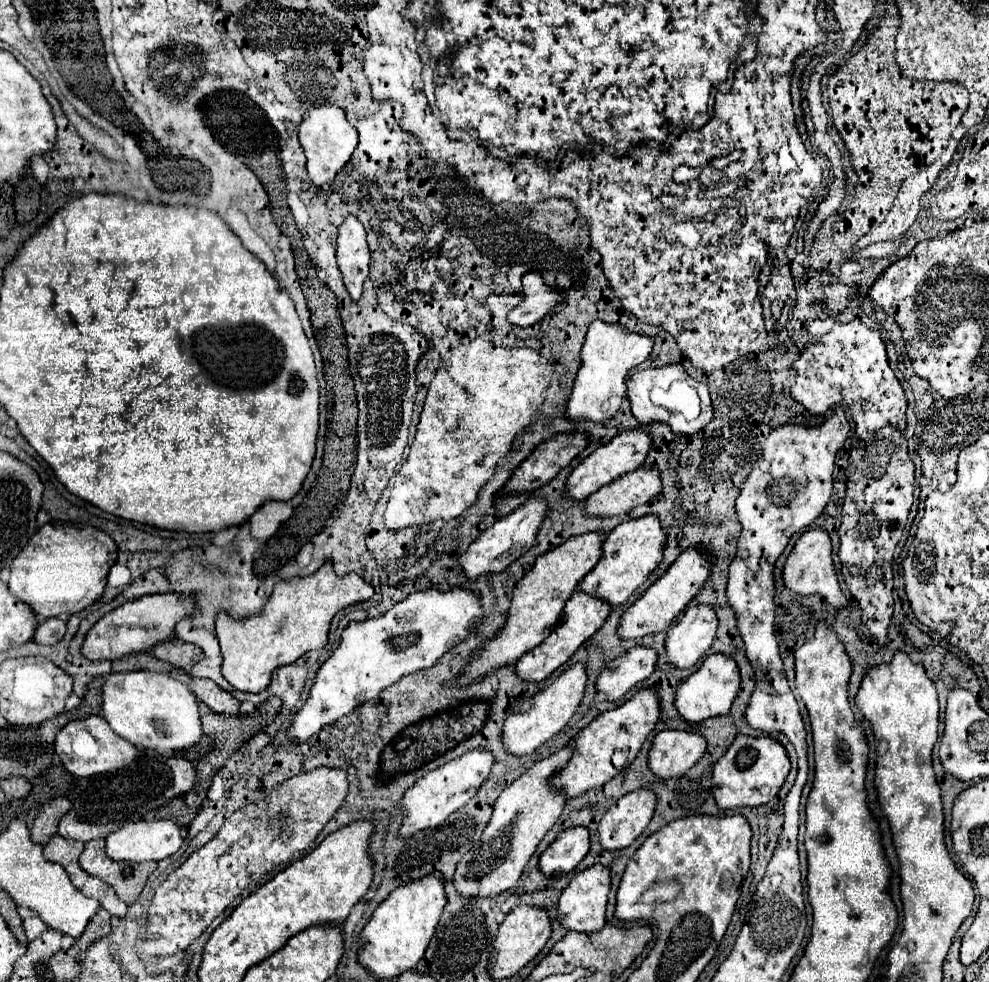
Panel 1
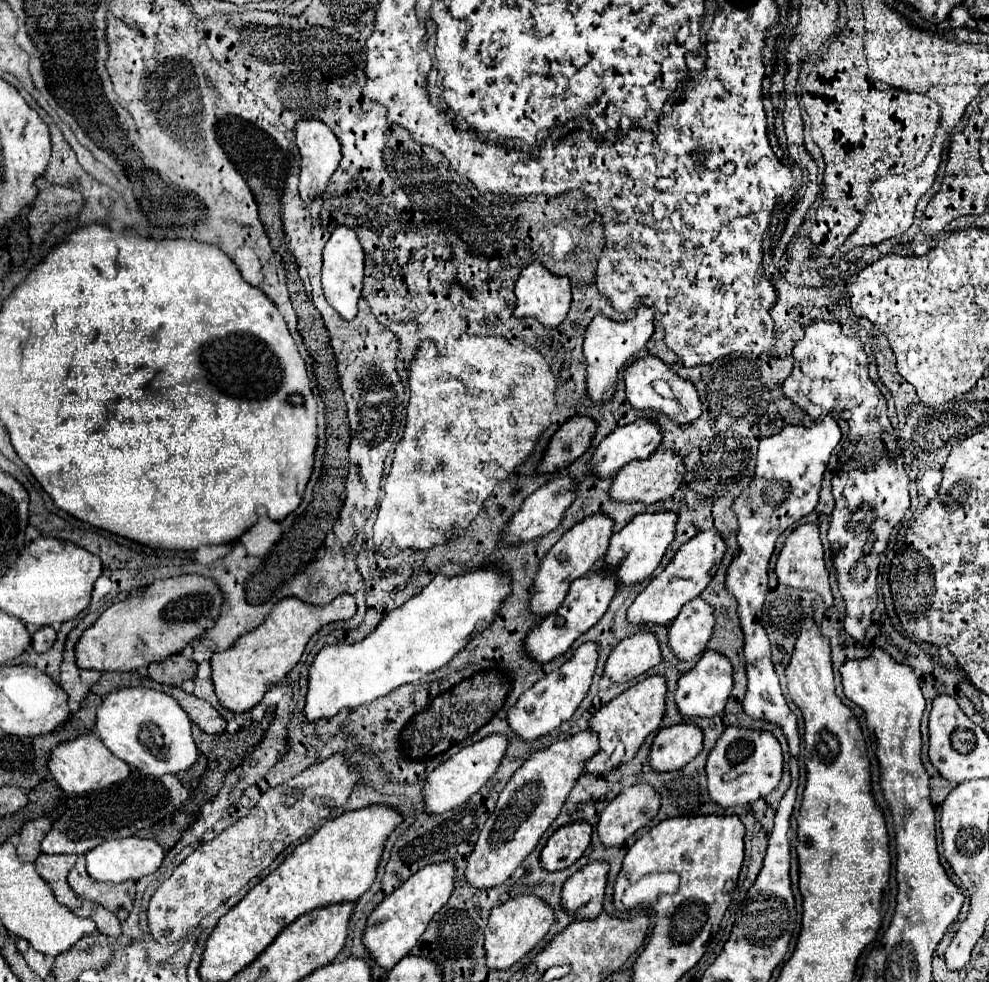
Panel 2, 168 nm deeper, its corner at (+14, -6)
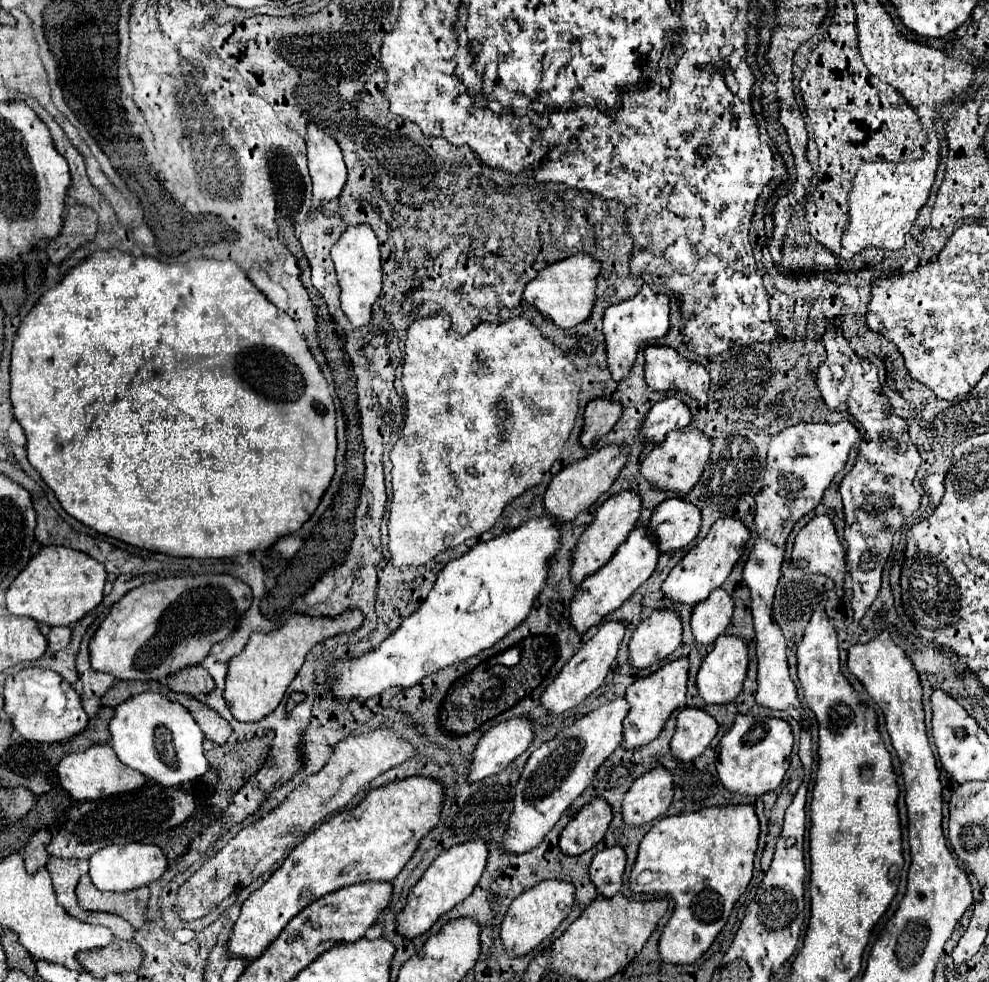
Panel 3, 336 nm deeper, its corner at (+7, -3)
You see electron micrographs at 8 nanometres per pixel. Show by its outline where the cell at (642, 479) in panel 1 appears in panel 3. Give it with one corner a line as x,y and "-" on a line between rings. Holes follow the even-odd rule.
698,429
692,431
674,431
666,435
666,441
650,451
650,455
640,465
640,475
660,491
674,491
674,493
688,493
700,479
704,471
704,463
710,455
710,439
700,433

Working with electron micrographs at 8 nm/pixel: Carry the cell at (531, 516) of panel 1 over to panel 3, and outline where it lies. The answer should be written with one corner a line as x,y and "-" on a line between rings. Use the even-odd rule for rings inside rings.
616,445
602,447
600,451
574,461
572,465
566,465
558,475
552,477
546,493
544,493
544,511
546,515
558,519
558,521
572,521
580,511
586,511
602,493
610,489
616,475
620,473
620,467
626,463
626,453
618,449

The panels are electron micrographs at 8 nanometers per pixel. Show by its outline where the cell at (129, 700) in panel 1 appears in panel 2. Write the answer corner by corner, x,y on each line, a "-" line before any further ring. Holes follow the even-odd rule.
119,688
107,694
97,710
95,732
117,758
155,778
185,772
199,756
191,738
189,716
175,698
149,688

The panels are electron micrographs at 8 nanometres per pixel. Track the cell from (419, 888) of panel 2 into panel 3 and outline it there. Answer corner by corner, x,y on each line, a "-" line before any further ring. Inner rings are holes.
468,841
462,845
454,845
452,849
444,851
438,855
432,865
424,871
420,881
410,889
406,905
402,911
396,915
396,931
402,935
406,941
412,941
414,937
426,933
440,915
450,911
454,905
464,901
472,889
476,887
482,871
484,871
484,861
488,857
488,849
484,841

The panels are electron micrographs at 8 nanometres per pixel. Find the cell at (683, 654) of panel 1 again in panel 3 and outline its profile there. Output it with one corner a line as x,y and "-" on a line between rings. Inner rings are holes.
716,589
706,601
696,603
690,617
690,627
696,643
712,645
716,637
720,637
726,631
732,619
732,611
732,597
724,589

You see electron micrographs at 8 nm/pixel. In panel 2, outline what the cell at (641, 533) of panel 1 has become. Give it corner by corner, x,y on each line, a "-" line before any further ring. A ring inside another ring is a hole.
677,512
637,514
621,532
611,536
603,568
611,568
617,572
619,588
643,582
645,578
651,576
651,572
661,564
667,548
675,538
675,522
677,522

